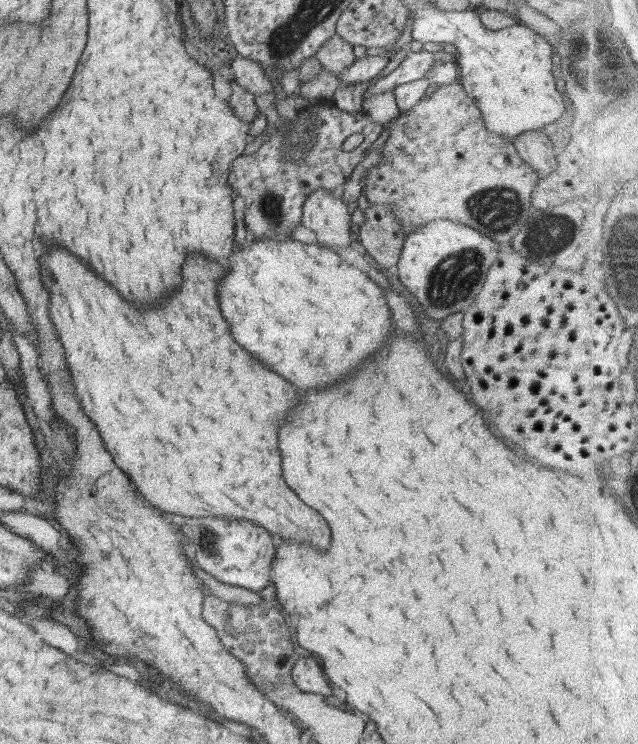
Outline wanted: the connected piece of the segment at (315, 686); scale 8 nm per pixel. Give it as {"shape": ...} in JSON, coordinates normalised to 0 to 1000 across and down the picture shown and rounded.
{"shape":[[[492,882],[464,883],[456,897],[456,911],[476,930],[520,935],[522,919],[509,905],[509,898]]]}

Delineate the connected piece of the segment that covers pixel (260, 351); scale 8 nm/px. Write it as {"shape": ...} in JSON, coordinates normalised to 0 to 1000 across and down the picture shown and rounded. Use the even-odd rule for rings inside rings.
{"shape":[[[450,320],[448,323],[401,321],[392,328],[379,331],[379,333],[367,328],[357,366],[342,382],[342,403],[345,403],[345,417],[348,417],[354,433],[357,433],[361,444],[364,444],[370,460],[376,465],[382,465],[386,470],[392,470],[404,484],[420,489],[429,500],[436,500],[442,508],[448,508],[451,513],[458,513],[470,524],[495,522],[495,519],[517,519],[520,513],[530,513],[533,508],[542,508],[571,481],[583,478],[589,470],[596,470],[596,465],[602,465],[602,460],[608,460],[608,449],[614,444],[611,414],[596,386],[596,379],[583,379],[583,375],[575,368],[571,368],[567,363],[561,363],[561,360],[549,358],[545,352],[533,349],[533,343],[524,339],[520,333],[476,328],[470,324],[461,324],[458,320]]]}

